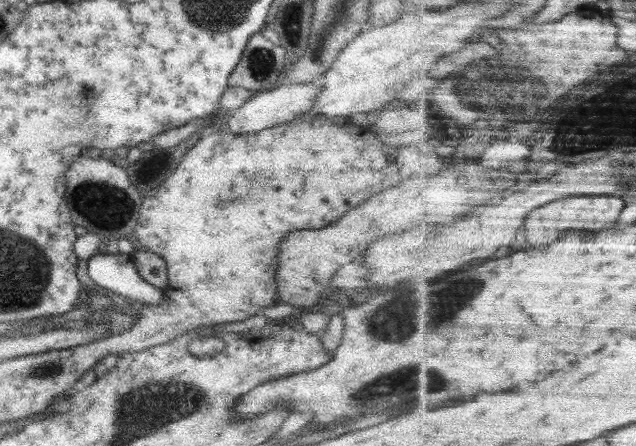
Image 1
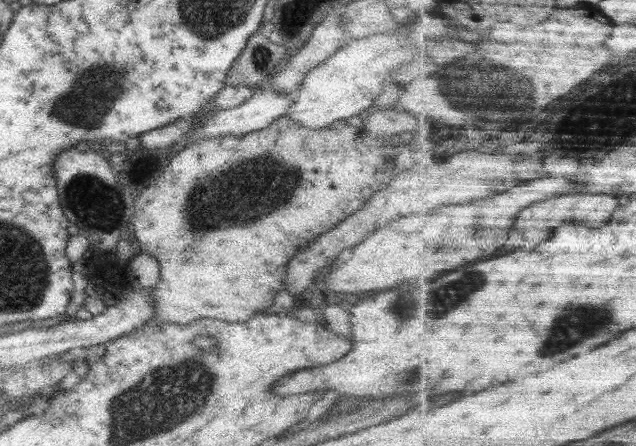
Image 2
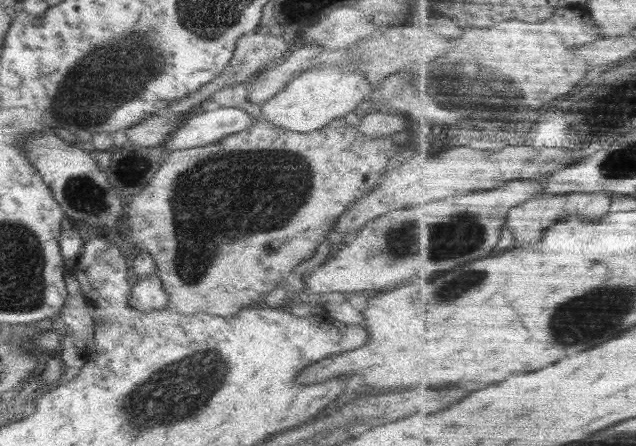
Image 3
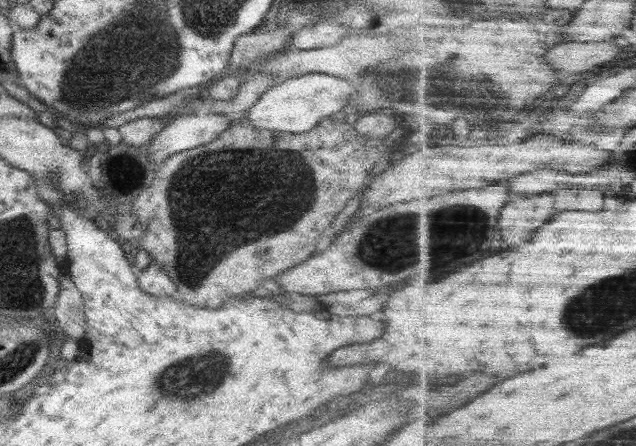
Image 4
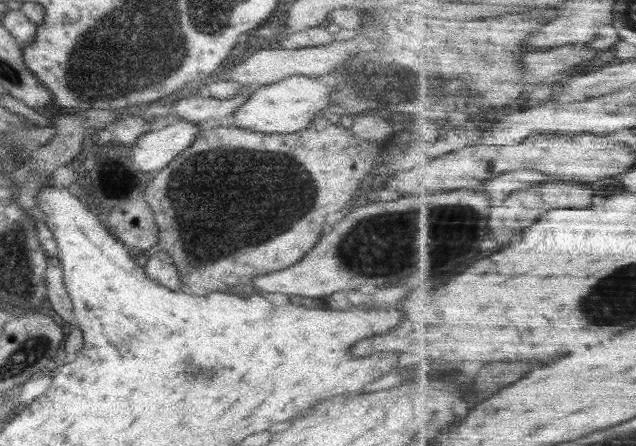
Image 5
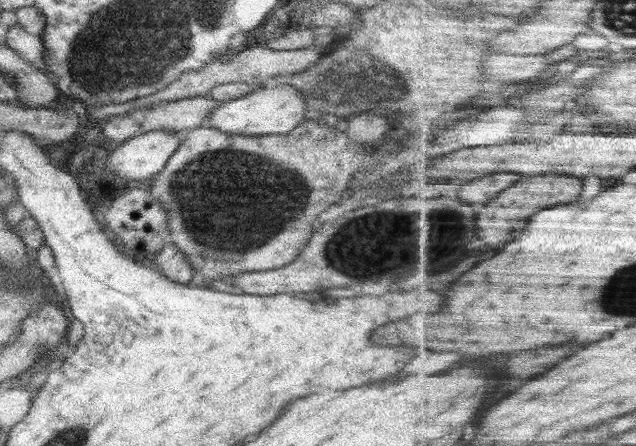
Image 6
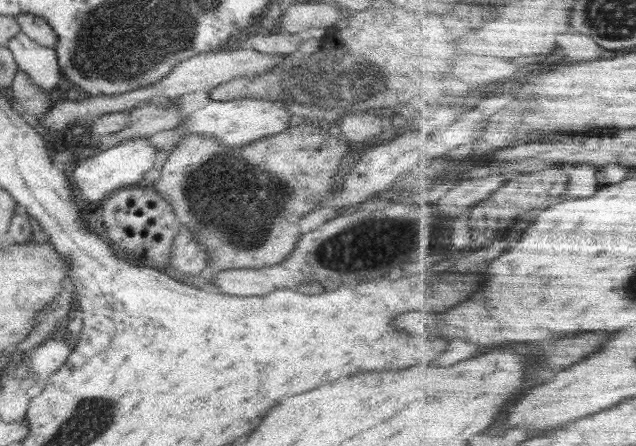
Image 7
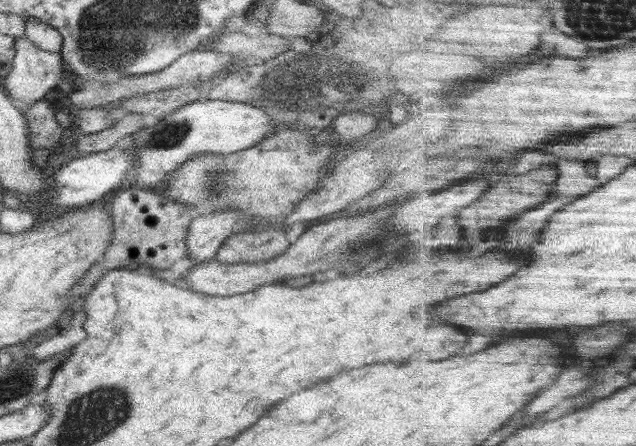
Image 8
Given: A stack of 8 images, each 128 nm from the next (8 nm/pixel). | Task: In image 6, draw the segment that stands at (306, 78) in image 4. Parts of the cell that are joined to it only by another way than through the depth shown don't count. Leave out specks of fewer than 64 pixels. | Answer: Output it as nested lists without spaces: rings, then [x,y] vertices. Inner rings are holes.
[[[288,83],[274,88],[260,86],[240,98],[222,102],[209,116],[212,126],[232,136],[258,136],[288,134],[305,120],[306,107],[302,93]]]

